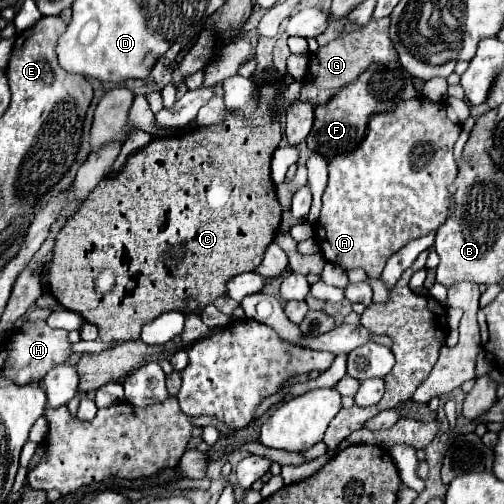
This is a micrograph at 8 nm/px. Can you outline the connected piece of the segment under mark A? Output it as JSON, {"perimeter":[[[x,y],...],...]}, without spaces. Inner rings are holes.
{"perimeter":[[[414,98],[400,102],[392,112],[374,114],[362,146],[328,164],[328,186],[322,196],[322,214],[315,230],[322,256],[344,270],[362,268],[370,278],[380,278],[386,260],[394,252],[406,246],[412,238],[440,228],[450,210],[452,194],[448,192],[448,186],[458,172],[452,158],[452,148],[458,136],[460,126],[448,120],[444,102]]]}

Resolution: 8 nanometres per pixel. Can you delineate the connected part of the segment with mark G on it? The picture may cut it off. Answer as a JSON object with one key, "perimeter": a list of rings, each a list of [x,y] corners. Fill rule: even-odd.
{"perimeter":[[[388,18],[372,20],[370,24],[348,32],[342,38],[332,40],[330,44],[318,48],[316,54],[310,54],[310,64],[308,72],[302,78],[302,90],[300,90],[300,100],[310,102],[314,108],[320,104],[326,104],[330,98],[334,98],[344,86],[352,84],[358,80],[362,70],[366,70],[370,64],[386,64],[398,60],[398,54],[388,38]]]}

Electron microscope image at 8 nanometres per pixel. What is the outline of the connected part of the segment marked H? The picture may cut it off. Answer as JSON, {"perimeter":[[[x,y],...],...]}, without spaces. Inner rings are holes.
{"perimeter":[[[26,320],[20,328],[14,328],[2,348],[8,352],[4,366],[2,366],[2,376],[12,380],[18,386],[30,384],[30,382],[40,382],[54,366],[62,366],[68,362],[68,358],[74,354],[72,352],[72,342],[68,340],[68,332],[60,328],[50,328],[44,320]]]}

